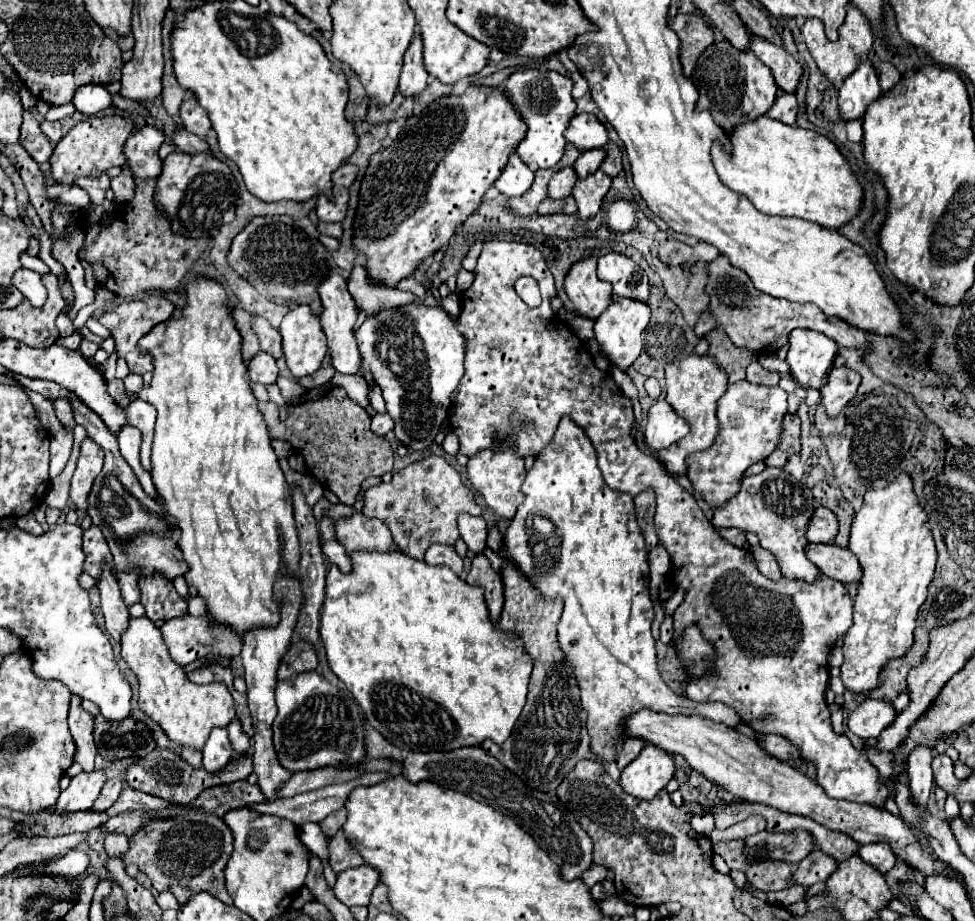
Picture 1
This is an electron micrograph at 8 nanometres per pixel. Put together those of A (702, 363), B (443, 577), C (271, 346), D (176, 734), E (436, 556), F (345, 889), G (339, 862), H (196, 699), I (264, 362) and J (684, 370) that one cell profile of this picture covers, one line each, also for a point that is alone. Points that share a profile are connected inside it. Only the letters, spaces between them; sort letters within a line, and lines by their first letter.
A J
B
C
D H
E
F
G
I

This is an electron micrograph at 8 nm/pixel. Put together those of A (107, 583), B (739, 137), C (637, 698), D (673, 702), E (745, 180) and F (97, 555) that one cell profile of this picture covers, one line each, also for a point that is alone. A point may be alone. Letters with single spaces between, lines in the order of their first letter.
A
B E
C D
F

